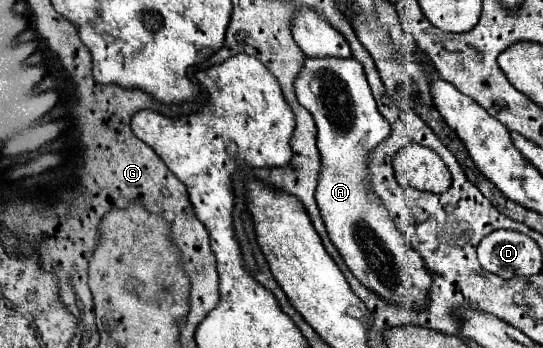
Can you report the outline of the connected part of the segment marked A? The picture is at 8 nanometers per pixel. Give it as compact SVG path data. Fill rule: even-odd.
M332 56L322 58L304 58L302 70L298 72L298 78L294 80L294 92L298 102L312 114L316 128L318 128L318 150L322 156L322 174L316 188L316 202L322 214L322 220L326 224L326 230L330 234L332 244L342 254L346 266L354 272L354 276L372 292L386 298L388 302L402 302L404 298L412 298L414 306L418 310L424 310L428 304L428 290L432 284L432 276L424 268L424 262L416 250L412 250L402 234L396 230L396 224L388 216L386 208L378 200L378 196L372 196L372 190L368 186L368 154L376 144L380 144L390 134L390 124L386 118L378 112L374 96L370 92L366 74L362 64L356 58L348 60L336 60Z

